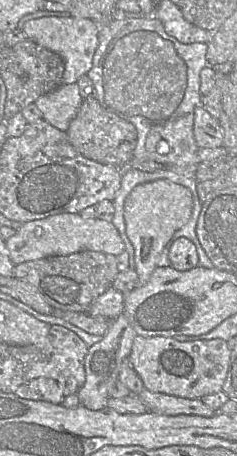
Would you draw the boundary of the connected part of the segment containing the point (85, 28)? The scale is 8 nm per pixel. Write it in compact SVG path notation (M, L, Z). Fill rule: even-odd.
M47 16L26 22L23 32L29 40L57 53L64 61L63 84L76 83L92 68L93 56L99 45L99 28L92 19Z

